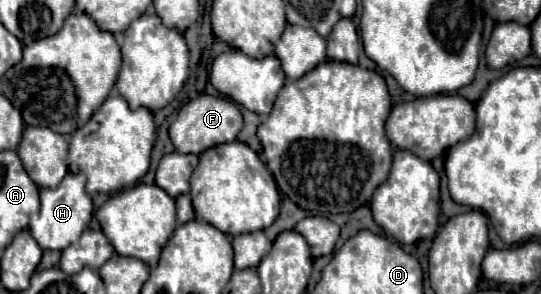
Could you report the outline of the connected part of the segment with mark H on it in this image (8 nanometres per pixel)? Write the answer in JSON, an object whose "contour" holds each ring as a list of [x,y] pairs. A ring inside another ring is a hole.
{"contour":[[[67,173],[59,183],[59,189],[41,189],[41,209],[29,221],[29,231],[39,243],[39,247],[61,251],[67,245],[79,241],[81,233],[87,229],[93,215],[93,203],[85,191],[85,181],[87,177],[83,173]]]}

